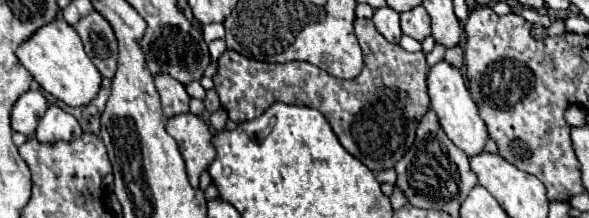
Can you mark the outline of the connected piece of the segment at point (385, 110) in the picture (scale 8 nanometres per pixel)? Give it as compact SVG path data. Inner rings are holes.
M356 19L354 29L364 51L364 69L350 81L336 79L312 63L262 63L228 49L218 59L218 73L214 75L214 89L228 117L234 123L244 123L260 117L272 103L294 103L300 99L300 105L316 107L326 117L342 147L370 171L392 169L410 149L416 123L428 111L426 75L430 67L422 51L410 53L386 41L380 33L376 35L372 19Z

